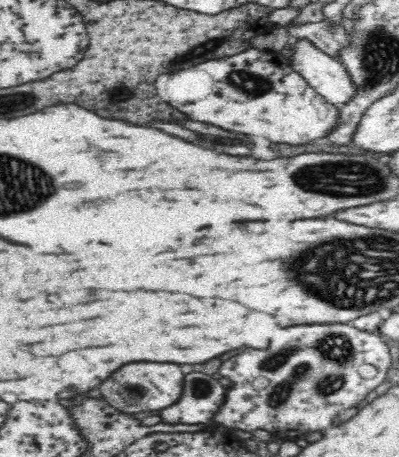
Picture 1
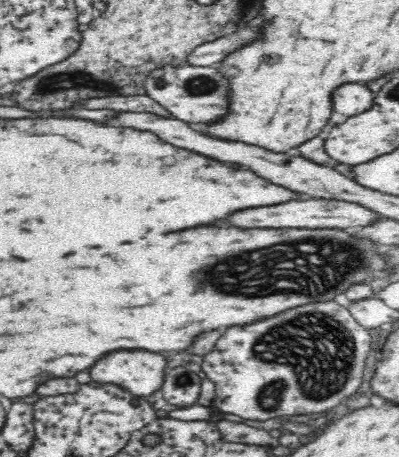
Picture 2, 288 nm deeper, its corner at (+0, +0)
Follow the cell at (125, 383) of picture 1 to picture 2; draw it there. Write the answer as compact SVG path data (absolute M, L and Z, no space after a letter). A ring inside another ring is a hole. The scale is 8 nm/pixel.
M114 352L90 368L90 376L100 384L116 384L136 398L160 394L164 386L166 358L150 352Z

